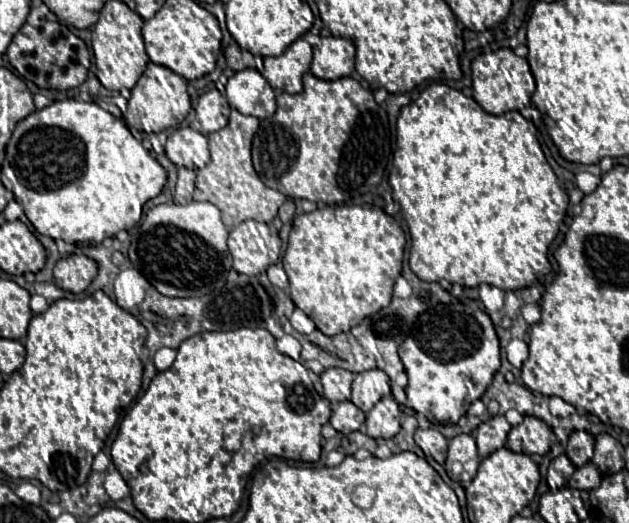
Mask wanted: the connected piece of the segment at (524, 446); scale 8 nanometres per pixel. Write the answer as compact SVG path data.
M524 416L522 424L510 430L506 446L512 452L522 452L528 456L530 454L544 456L550 450L550 436L552 436L552 430L544 420L534 416Z

